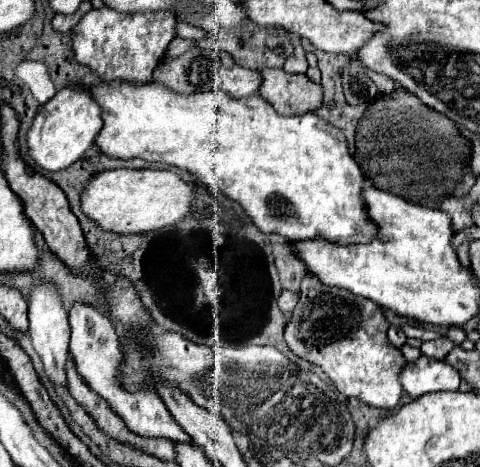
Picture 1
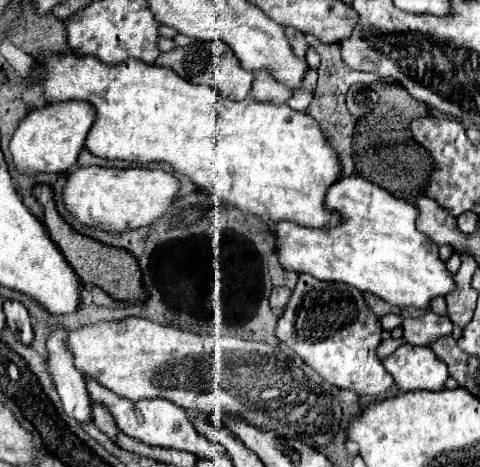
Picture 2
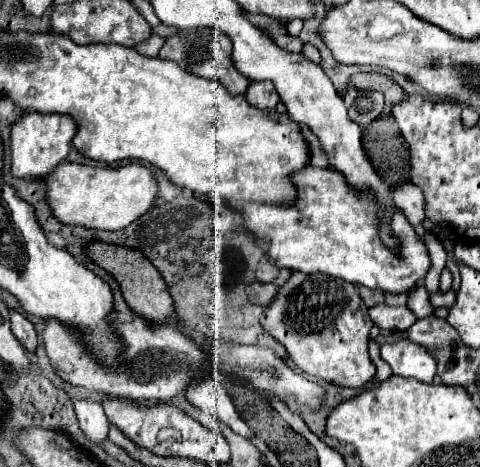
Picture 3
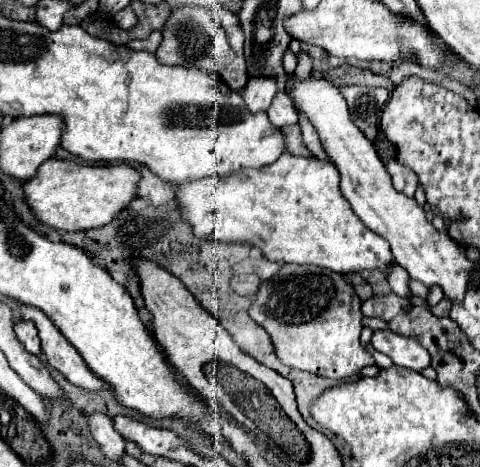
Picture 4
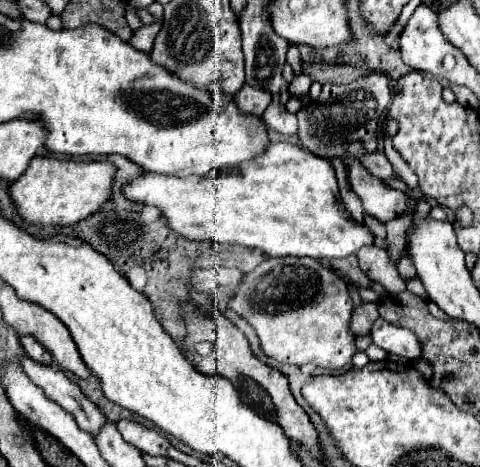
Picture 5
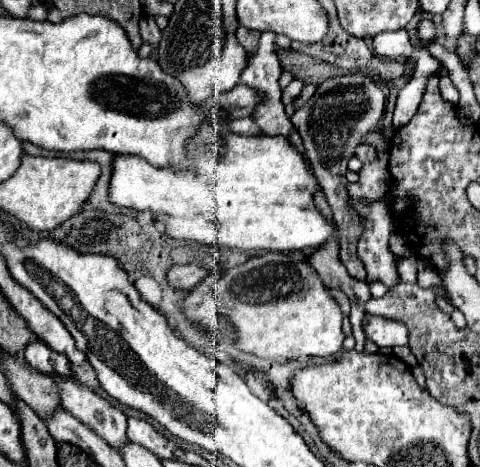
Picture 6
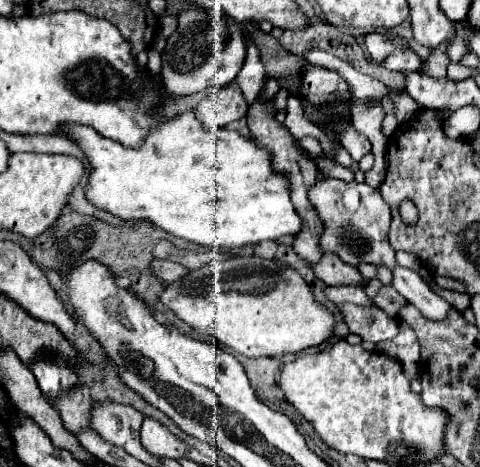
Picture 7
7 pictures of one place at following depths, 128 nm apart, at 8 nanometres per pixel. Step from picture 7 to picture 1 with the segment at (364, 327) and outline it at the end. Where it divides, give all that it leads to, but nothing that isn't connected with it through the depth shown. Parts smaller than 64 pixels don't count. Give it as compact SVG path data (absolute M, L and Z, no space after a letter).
M420 356L416 362L408 362L400 374L400 382L412 398L430 392L458 390L460 380L462 380L460 372L456 372L450 364L440 360L430 360L426 356Z

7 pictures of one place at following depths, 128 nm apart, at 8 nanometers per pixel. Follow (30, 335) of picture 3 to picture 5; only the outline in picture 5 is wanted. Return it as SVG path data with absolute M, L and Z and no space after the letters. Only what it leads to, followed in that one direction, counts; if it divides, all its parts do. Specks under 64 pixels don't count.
M20 336L20 344L22 344L24 352L28 356L32 356L32 360L40 360L42 364L52 364L50 352L34 336Z

